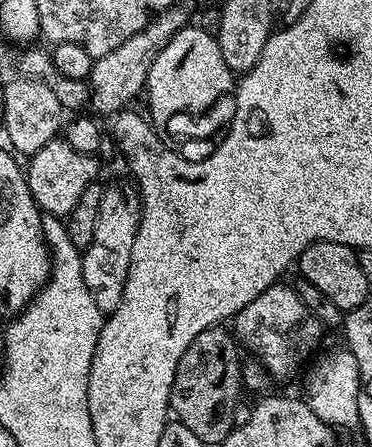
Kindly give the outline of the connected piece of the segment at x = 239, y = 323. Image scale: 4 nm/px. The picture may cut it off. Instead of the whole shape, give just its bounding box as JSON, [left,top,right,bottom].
[232,281,324,379]

